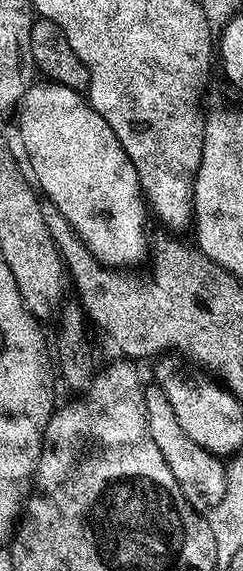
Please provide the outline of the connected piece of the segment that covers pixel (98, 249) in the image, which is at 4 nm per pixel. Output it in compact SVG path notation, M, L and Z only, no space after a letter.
M51 83L33 84L18 106L19 113L20 141L32 164L31 176L34 181L36 176L39 192L52 200L51 208L67 219L73 233L87 245L101 265L128 267L124 265L138 264L148 249L148 233L144 230L146 198L140 187L138 171L126 155L118 135L114 135L110 123L94 111L92 102L81 90Z

